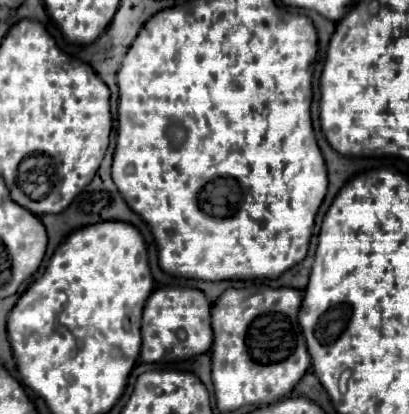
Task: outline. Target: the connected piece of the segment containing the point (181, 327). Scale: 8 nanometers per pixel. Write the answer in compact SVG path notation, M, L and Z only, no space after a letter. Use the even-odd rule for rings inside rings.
M159 288L155 290L143 310L141 324L143 362L171 362L203 354L211 348L211 304L197 288Z

